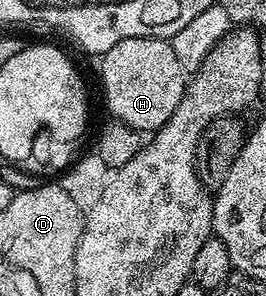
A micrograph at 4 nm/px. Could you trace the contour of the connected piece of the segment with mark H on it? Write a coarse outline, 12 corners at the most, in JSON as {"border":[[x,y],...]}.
{"border":[[124,38],[100,63],[110,116],[163,126],[187,75],[170,40]]}

